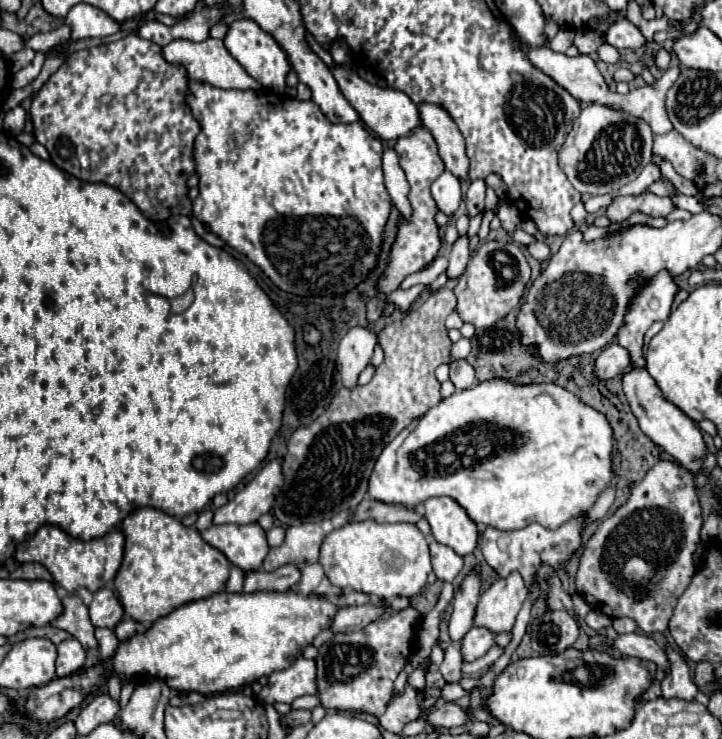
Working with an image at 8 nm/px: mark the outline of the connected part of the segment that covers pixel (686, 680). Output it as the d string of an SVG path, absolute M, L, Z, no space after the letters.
M666 643L664 649L666 649L666 655L668 655L670 667L664 671L664 675L660 679L662 697L666 697L666 699L678 697L678 699L686 699L686 701L696 699L698 687L696 687L696 683L690 677L688 661L670 643Z

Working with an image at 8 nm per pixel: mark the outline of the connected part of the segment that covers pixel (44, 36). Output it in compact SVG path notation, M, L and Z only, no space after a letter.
M62 25L60 29L54 29L50 33L38 33L34 37L30 37L26 41L26 47L34 49L34 51L46 51L50 49L52 45L60 43L60 41L66 41L70 37L70 27L68 25Z

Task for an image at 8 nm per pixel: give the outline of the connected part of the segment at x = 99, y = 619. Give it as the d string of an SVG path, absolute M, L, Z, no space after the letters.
M102 587L94 593L94 601L90 605L90 621L94 627L114 629L122 617L124 609L112 587Z

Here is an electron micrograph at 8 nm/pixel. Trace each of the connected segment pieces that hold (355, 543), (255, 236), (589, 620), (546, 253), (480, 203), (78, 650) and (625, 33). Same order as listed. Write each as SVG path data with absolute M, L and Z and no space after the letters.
M368 519L366 523L348 523L326 535L320 547L320 565L324 567L324 573L332 585L342 589L352 587L356 591L374 595L384 601L390 601L392 597L400 595L402 597L418 595L426 585L428 573L432 571L428 543L414 523L374 523L372 519Z
M190 81L190 95L186 99L190 105L194 117L198 119L202 133L196 137L194 145L194 159L196 159L196 171L200 175L200 195L194 199L194 217L200 219L212 233L226 239L230 247L236 247L240 243L240 249L248 253L250 261L254 261L280 289L296 293L296 295L334 295L334 293L346 293L352 287L356 287L370 269L376 267L376 257L380 253L382 243L382 231L388 221L388 213L392 207L392 199L384 187L384 175L382 175L382 143L374 139L362 123L330 123L320 107L314 101L298 101L290 97L276 97L272 93L272 99L266 93L256 91L224 91L218 87L212 87L208 83Z
M588 611L588 615L584 617L584 621L594 631L599 631L604 629L604 627L610 627L612 625L612 619L610 617L606 617L602 613L596 613L596 611Z
M542 241L530 245L528 251L530 251L530 255L532 255L536 261L540 261L540 263L548 261L548 257L550 257L550 253L552 253L552 249L550 249L546 243L542 243Z
M474 179L468 187L468 193L466 193L466 207L468 207L470 217L484 209L484 195L486 195L486 181Z
M76 639L62 641L58 645L58 659L56 659L56 675L58 677L68 677L76 673L86 661L86 651Z
M624 17L622 21L614 21L612 25L608 25L606 43L616 49L642 49L646 45L646 39L638 31L638 27Z

